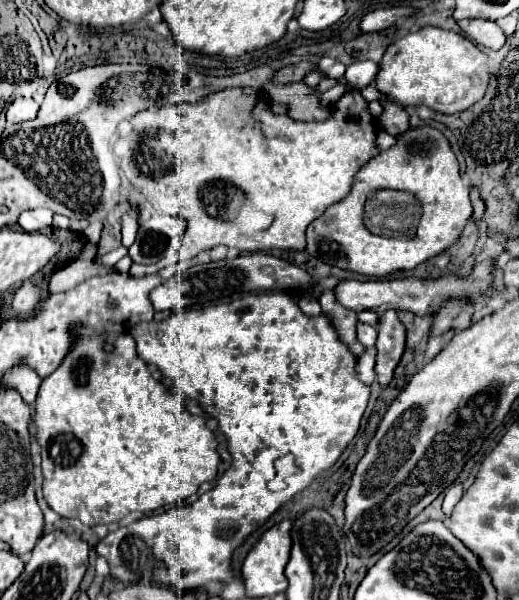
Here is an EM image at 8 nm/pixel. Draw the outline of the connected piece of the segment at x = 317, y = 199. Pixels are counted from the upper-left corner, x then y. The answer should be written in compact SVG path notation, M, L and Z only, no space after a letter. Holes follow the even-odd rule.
M228 88L222 92L216 92L212 96L208 96L206 100L198 102L198 104L166 104L162 108L158 108L154 114L144 110L138 112L132 118L132 126L134 130L130 132L130 136L122 138L116 142L116 154L122 158L122 170L126 174L126 178L132 182L134 188L140 188L146 198L154 204L154 208L166 212L166 214L174 214L174 216L182 216L188 224L186 236L184 236L184 246L188 256L196 256L204 250L210 250L214 246L228 246L228 248L236 248L240 252L262 252L262 250L304 250L306 248L306 228L312 220L316 220L318 216L324 214L324 210L336 202L340 202L342 198L348 196L348 192L352 190L352 182L356 172L374 156L380 154L380 150L374 146L376 140L376 132L374 132L374 118L368 112L368 104L360 94L344 94L334 108L334 114L322 122L300 122L290 120L286 114L270 114L268 112L268 101L263 100L263 95L259 90L252 88ZM242 210L250 210L252 212L252 224L242 224L240 222L240 212Z

